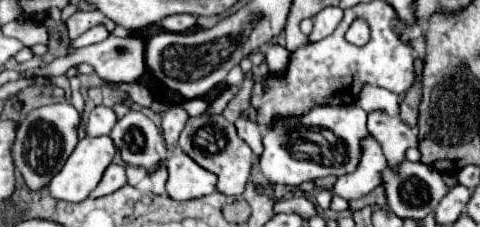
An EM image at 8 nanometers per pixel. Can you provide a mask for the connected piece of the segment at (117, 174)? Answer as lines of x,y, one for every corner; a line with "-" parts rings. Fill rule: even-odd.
111,164
101,182
97,184
97,188
89,194
89,198
101,198
101,196
107,196
107,194
113,194
115,190
119,190
121,186
127,184
127,176
125,176
125,168
119,166
119,164

